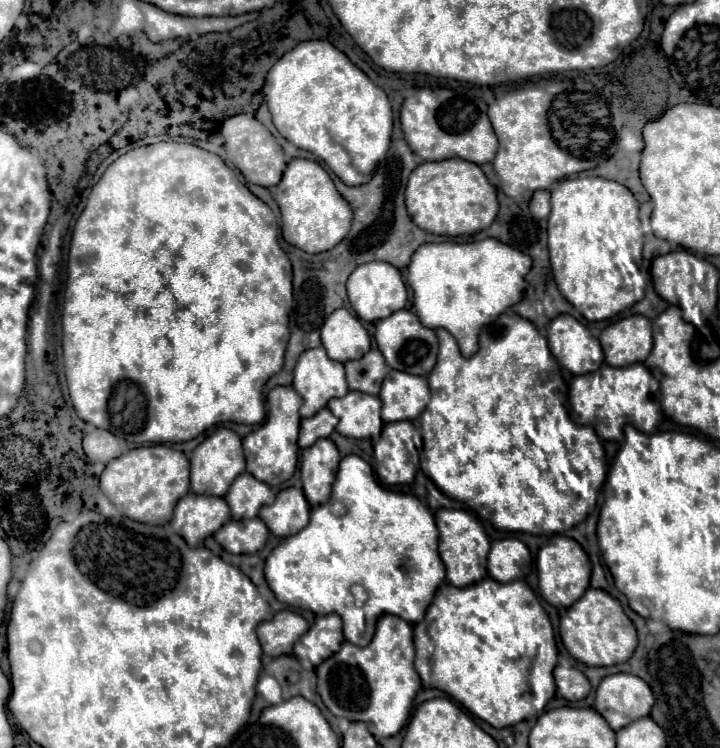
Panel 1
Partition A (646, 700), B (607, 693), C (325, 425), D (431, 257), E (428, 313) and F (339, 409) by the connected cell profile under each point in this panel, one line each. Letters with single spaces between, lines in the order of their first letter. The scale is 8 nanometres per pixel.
A B
C
D E
F

